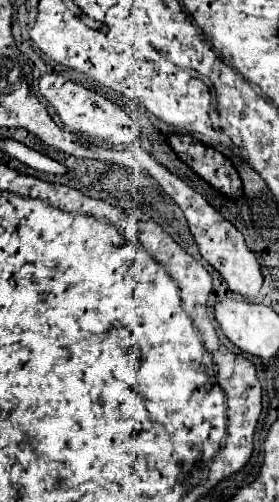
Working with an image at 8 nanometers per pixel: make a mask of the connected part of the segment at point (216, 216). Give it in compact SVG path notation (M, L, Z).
M149 160L147 164L147 172L159 182L159 186L179 204L179 208L183 210L187 222L189 222L189 228L191 228L191 234L199 246L199 252L201 256L221 272L221 276L225 278L225 282L229 284L229 288L241 296L251 296L251 294L257 294L263 286L263 276L261 276L261 268L259 268L259 262L255 258L255 254L247 248L245 240L243 240L243 234L231 224L227 222L201 194L197 194L195 190L191 190L187 184L183 184L181 178L177 178L175 174L171 174L165 166L161 166L159 162L155 160Z

